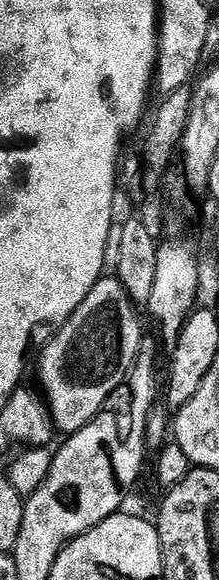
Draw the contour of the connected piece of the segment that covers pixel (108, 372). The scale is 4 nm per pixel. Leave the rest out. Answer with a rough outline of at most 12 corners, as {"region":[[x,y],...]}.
{"region":[[103,278],[41,349],[59,433],[91,424],[126,383],[142,324]]}

